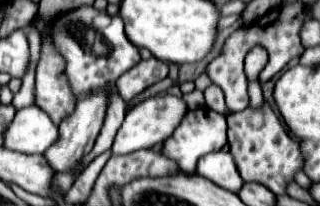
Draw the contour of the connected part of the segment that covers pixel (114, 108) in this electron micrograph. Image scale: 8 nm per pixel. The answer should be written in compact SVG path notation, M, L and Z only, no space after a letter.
M115 91L107 93L107 113L105 113L103 129L101 129L101 133L99 133L99 137L97 137L97 143L95 143L93 151L83 159L79 171L81 171L87 163L91 163L99 153L107 151L107 149L113 145L113 139L115 139L115 135L117 135L117 131L119 131L119 127L121 127L121 123L123 123L123 119L125 119L125 109L127 109L125 101L123 101Z

